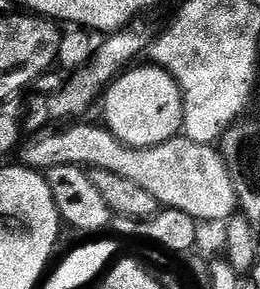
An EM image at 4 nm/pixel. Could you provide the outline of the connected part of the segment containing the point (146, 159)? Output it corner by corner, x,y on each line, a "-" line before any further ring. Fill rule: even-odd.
75,123
59,132
26,140
20,148
20,162
34,170
46,171
57,165
108,169
148,190
168,210
184,211
204,224
214,219
226,221
240,210
239,197
231,170
223,160
222,150
209,143
198,143
178,135
155,147
125,145
104,126
-
29,141
29,142
28,142
-
215,150
215,151
214,151
-
204,219
204,220
203,220

